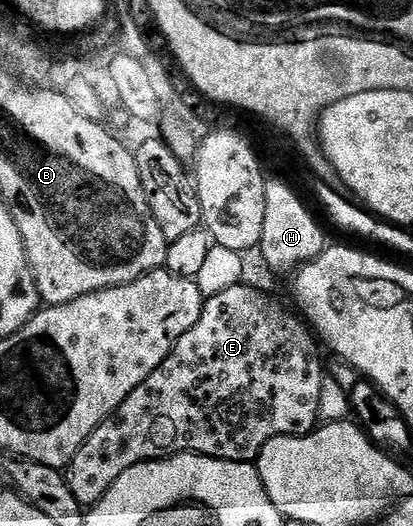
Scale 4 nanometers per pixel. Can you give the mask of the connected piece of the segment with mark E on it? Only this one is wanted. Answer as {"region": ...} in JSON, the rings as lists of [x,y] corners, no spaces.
{"region":[[[239,284],[218,295],[207,297],[202,307],[200,320],[196,320],[196,324],[192,324],[192,328],[188,328],[188,332],[184,332],[184,336],[180,336],[180,340],[174,345],[172,352],[164,360],[164,364],[160,364],[160,368],[156,368],[156,372],[152,372],[152,376],[148,376],[148,380],[144,380],[144,384],[137,386],[128,395],[124,404],[120,404],[117,412],[102,421],[94,429],[92,436],[88,436],[88,440],[84,440],[84,444],[64,470],[68,488],[72,488],[72,496],[76,496],[76,500],[84,508],[96,505],[110,491],[112,484],[120,475],[141,462],[165,458],[172,454],[203,454],[225,462],[254,462],[264,448],[264,444],[268,444],[268,440],[311,434],[319,425],[320,388],[324,381],[324,373],[322,374],[322,362],[318,359],[319,343],[316,341],[311,327],[297,313],[289,314],[272,295],[265,294],[264,291],[257,290],[254,286],[246,285]]]}

